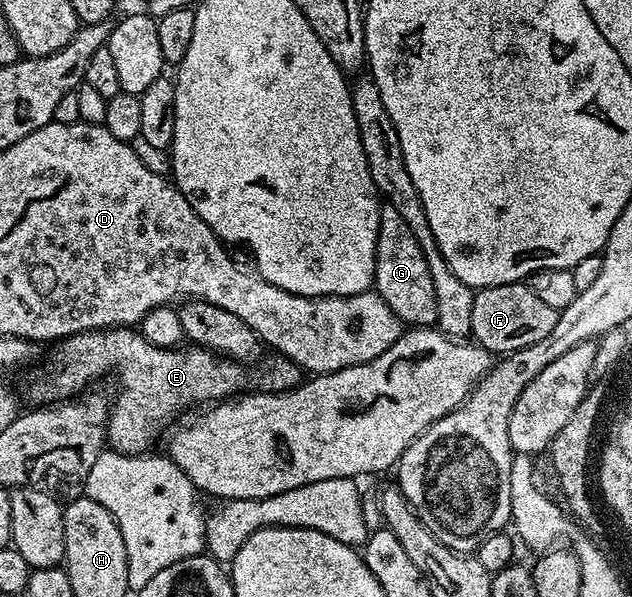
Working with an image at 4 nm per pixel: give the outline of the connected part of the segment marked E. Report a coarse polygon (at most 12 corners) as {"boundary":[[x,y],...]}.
{"boundary":[[131,327],[54,346],[35,403],[119,369],[106,444],[154,450],[195,406],[248,388],[248,366],[157,347]]}

